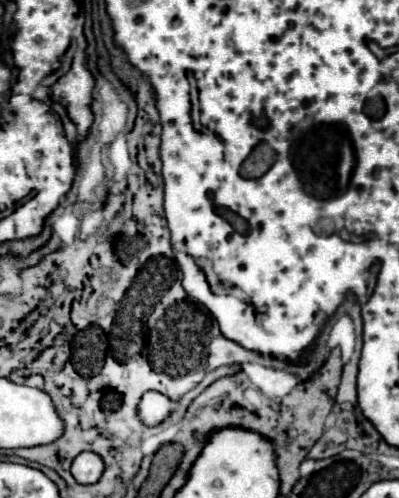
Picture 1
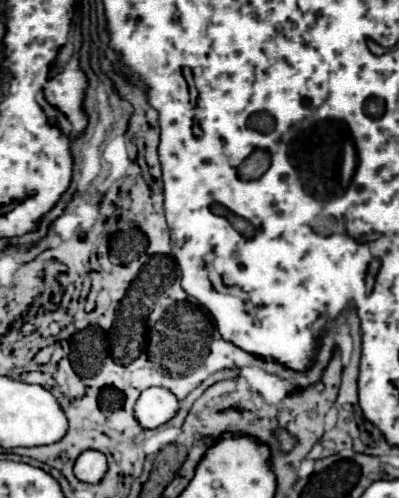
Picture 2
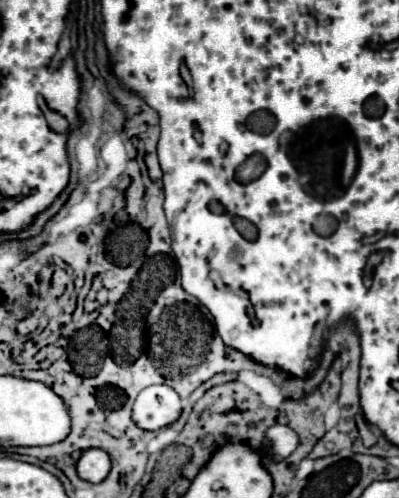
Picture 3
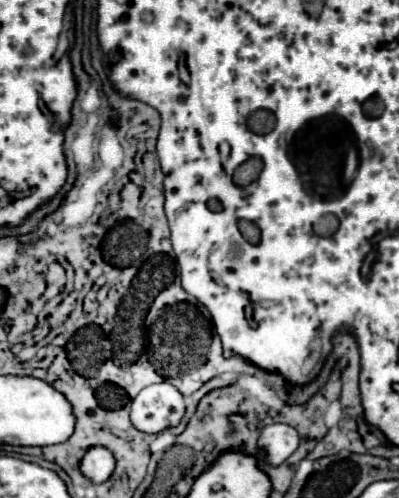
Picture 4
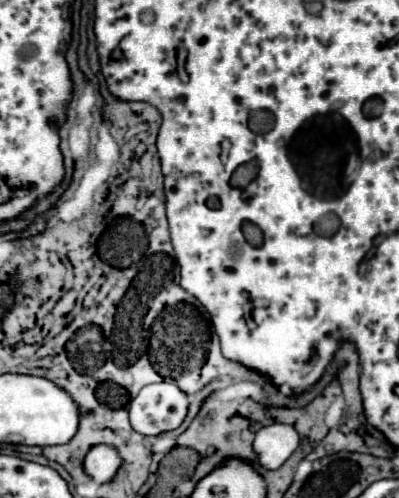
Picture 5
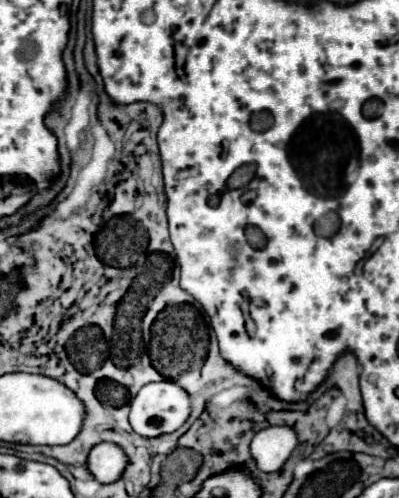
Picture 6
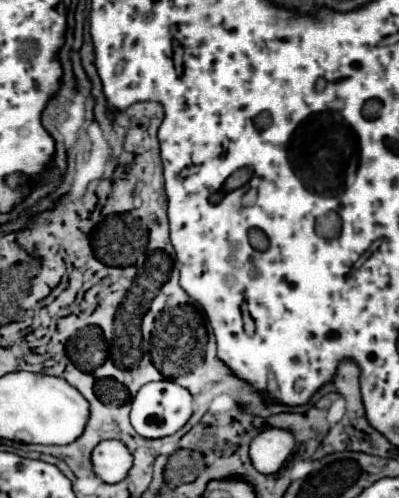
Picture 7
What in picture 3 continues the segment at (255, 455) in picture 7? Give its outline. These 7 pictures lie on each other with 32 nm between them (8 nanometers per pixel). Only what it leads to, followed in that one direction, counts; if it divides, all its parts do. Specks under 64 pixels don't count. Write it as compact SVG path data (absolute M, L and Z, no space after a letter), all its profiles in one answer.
M280 424L268 430L268 440L276 458L286 458L298 446L298 436L288 426L280 426Z

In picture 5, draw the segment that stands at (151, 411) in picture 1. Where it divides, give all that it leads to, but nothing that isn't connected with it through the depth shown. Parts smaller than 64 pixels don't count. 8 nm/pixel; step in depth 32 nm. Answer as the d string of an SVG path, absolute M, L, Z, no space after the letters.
M170 382L160 386L152 386L150 388L142 388L130 406L130 424L132 428L136 426L136 430L140 434L160 434L160 432L168 432L174 430L170 426L176 426L180 422L180 418L184 420L186 412L188 412L188 400L186 394L178 392L176 386L172 388Z

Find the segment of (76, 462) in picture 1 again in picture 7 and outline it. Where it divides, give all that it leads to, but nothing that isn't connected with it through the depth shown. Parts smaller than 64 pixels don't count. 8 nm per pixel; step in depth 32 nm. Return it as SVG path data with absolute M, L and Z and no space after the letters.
M104 440L92 450L92 470L94 474L108 482L120 482L128 474L128 468L132 466L132 456L120 440Z

